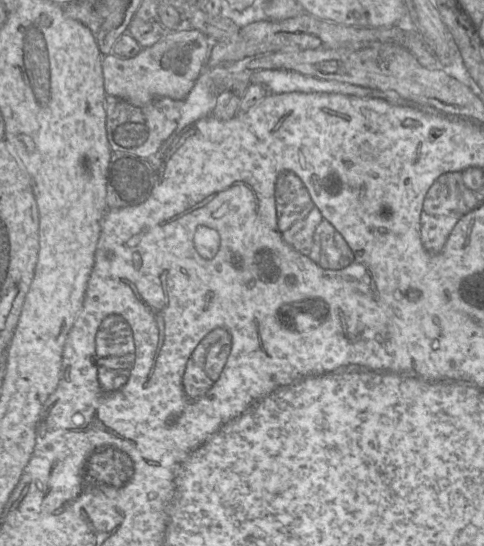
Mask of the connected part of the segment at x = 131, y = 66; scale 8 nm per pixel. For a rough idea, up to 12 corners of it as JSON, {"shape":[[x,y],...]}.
{"shape":[[183,25],[135,57],[102,57],[104,89],[184,100],[213,41]]}

